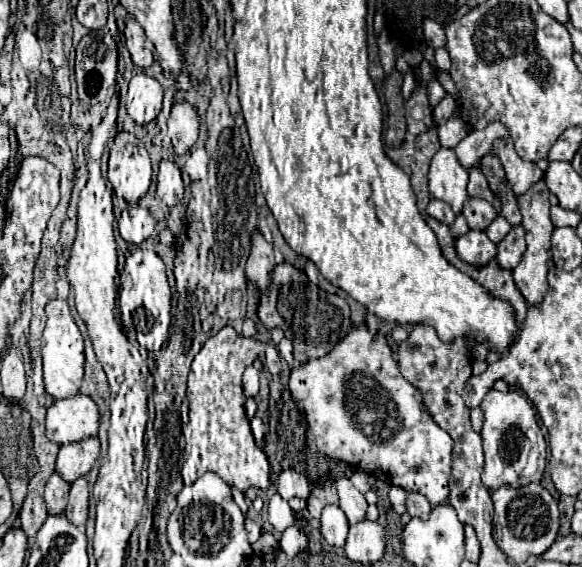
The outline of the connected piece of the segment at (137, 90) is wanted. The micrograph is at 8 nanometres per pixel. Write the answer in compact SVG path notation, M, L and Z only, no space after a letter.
M137 73L129 81L127 113L135 119L135 123L147 125L162 110L162 99L163 89L161 89L159 81L145 73Z

